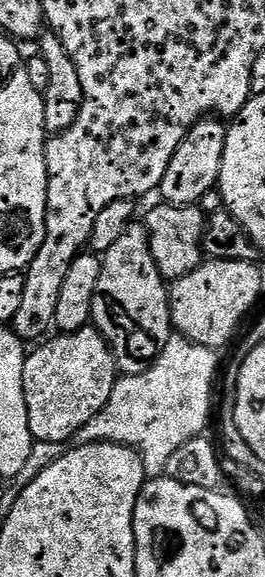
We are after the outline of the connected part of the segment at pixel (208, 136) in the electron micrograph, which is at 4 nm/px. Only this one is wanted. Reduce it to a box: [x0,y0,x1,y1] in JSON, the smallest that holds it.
[158,118,228,207]

